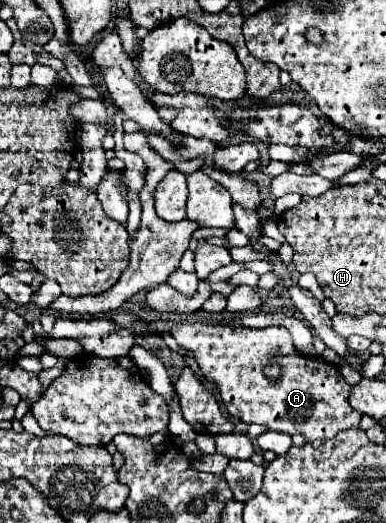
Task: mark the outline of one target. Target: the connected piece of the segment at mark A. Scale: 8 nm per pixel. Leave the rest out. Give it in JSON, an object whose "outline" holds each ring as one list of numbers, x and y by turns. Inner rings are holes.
{"outline":[[186,322,172,328,172,336,180,348,188,350,200,368,200,374,220,390,220,398,230,416,246,422,260,424,268,430,276,430,288,436,304,436,306,440,334,438,338,432,348,428,358,428,362,416,352,410,348,396,352,386,340,376,338,366,328,364,318,356,304,356,296,350,290,332,284,326,268,328,248,328,248,326,230,326,230,324,204,324,204,322],[272,364,278,364,282,374,272,382,264,370]]}

